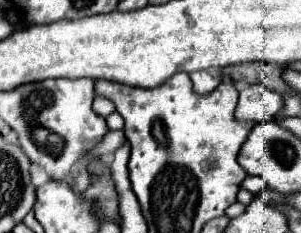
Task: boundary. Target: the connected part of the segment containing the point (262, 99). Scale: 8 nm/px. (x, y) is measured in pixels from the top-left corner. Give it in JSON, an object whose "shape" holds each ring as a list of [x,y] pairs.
{"shape":[[[254,84],[240,90],[236,118],[266,122],[274,120],[280,110],[282,110],[282,96],[268,90],[266,86]]]}

